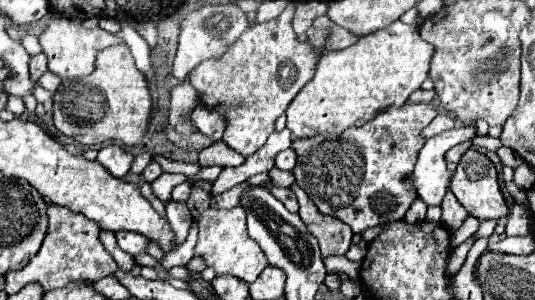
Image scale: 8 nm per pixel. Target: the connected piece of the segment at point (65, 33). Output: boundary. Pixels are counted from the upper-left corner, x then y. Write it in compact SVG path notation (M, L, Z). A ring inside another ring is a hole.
M57 17L49 23L49 27L43 31L43 35L39 37L39 43L43 47L43 53L49 59L49 71L59 75L61 79L75 79L75 77L83 77L89 75L95 69L95 57L101 49L111 47L121 43L115 35L103 31L101 27L93 29L93 31L85 31L77 19L65 19L65 17Z

